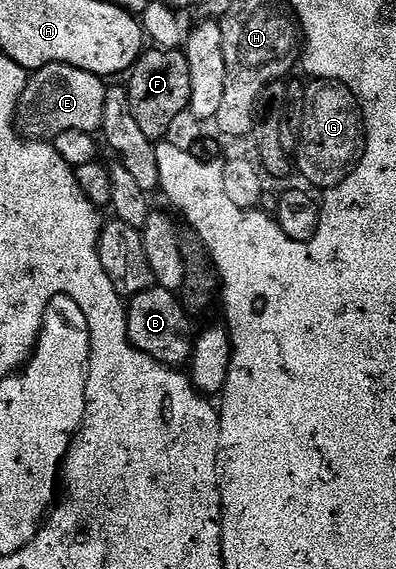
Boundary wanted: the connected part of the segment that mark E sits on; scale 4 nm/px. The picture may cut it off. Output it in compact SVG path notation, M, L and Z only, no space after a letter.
M67 62L48 64L33 71L18 102L16 122L21 133L30 140L52 140L60 136L60 132L79 130L94 134L101 131L108 89L107 83L102 82L105 81L99 75L69 66Z

